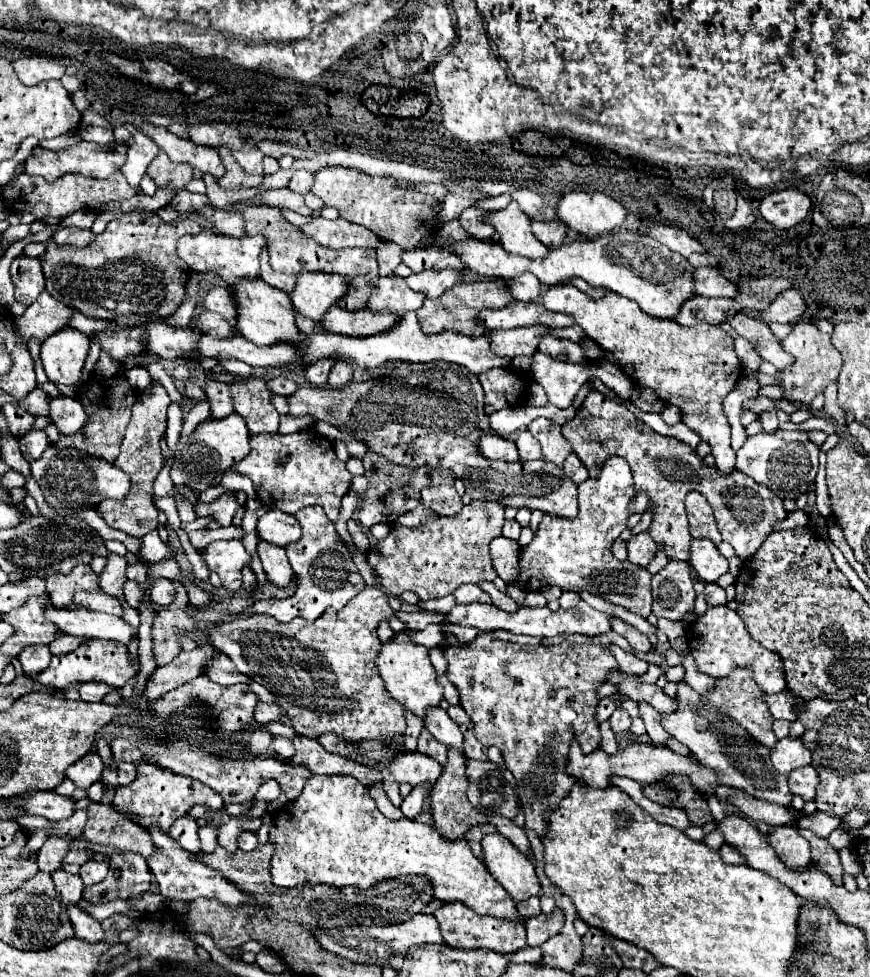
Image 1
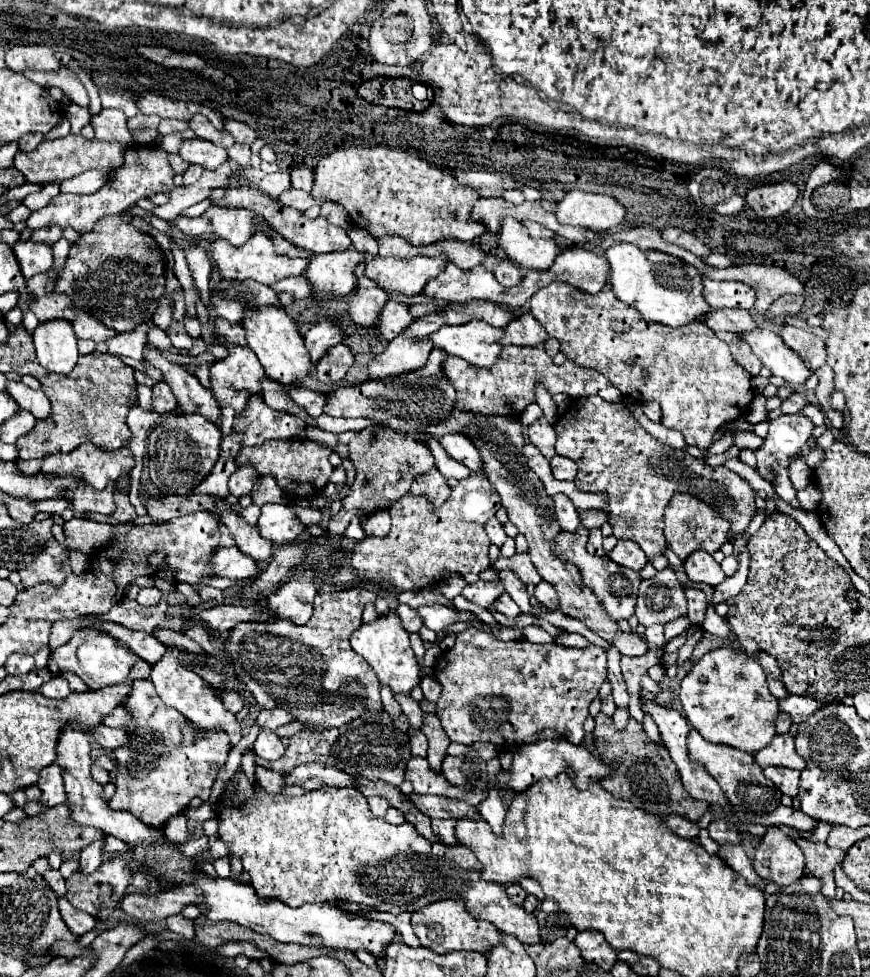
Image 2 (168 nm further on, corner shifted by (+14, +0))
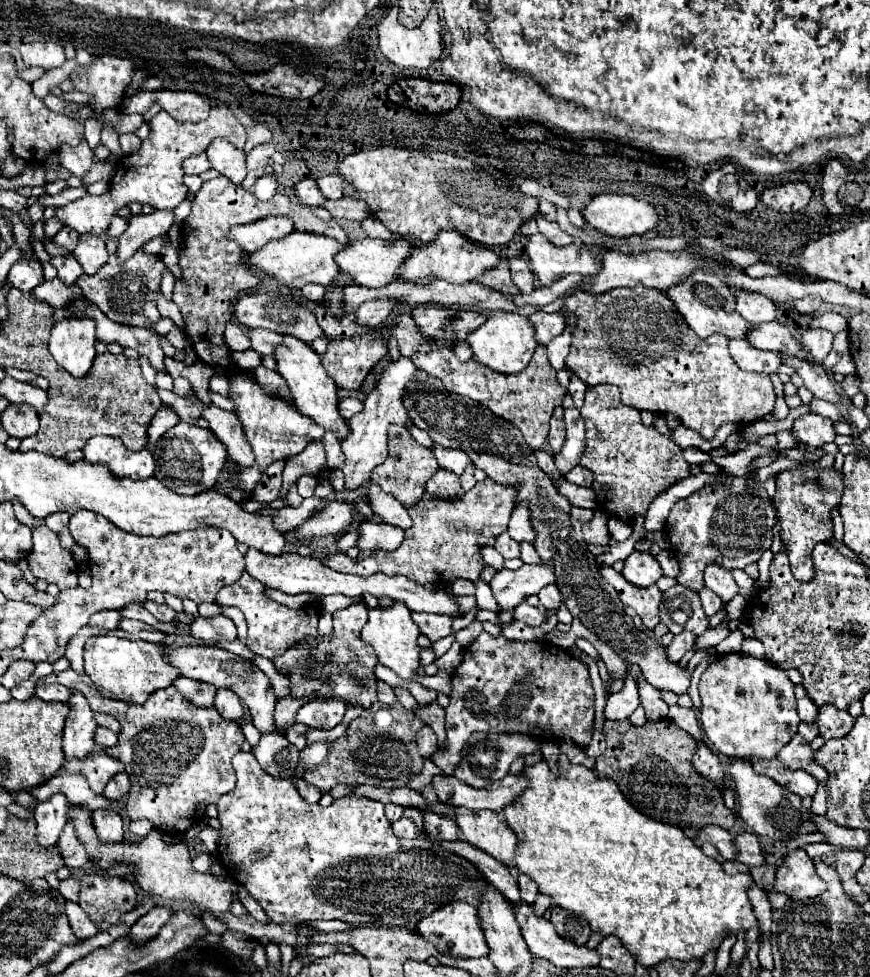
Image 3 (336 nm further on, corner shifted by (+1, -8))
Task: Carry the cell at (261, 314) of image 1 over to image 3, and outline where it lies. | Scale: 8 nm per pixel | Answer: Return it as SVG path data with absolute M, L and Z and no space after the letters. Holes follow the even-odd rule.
M283 336L283 344L277 346L275 358L277 358L277 372L283 376L283 380L287 382L287 386L291 390L293 406L303 416L309 416L313 422L317 422L319 426L335 432L339 440L347 438L347 434L351 434L351 428L347 426L347 420L339 414L337 386L335 386L335 382L331 382L331 378L323 370L319 354L315 350L311 350L305 342L301 342L293 336Z

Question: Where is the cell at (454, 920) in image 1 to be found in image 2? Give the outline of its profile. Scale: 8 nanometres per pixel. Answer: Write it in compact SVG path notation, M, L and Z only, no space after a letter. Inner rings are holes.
M438 900L430 906L424 906L422 910L416 910L412 914L412 928L420 938L420 944L434 950L436 954L448 954L452 950L488 952L502 940L502 932L498 932L494 924L470 918L460 900Z

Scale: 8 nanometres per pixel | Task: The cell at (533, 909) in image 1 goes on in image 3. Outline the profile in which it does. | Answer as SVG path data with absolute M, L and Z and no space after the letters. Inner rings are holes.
M519 874L517 876L517 882L519 882L519 892L521 892L521 898L523 902L527 904L533 904L535 902L535 896L539 894L535 882L531 880L531 876L525 876L525 874Z

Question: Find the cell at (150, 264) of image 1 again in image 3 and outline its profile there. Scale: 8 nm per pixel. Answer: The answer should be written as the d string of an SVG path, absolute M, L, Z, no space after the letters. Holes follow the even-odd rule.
M109 238L107 240L107 250L109 250L109 262L99 268L95 276L83 274L77 280L77 286L83 290L83 296L93 302L109 320L127 324L127 326L147 326L155 324L161 314L157 310L157 288L161 286L161 272L165 270L165 264L159 262L159 256L145 254L139 250L135 256L131 256L127 262L119 264L115 258L115 246L117 240Z

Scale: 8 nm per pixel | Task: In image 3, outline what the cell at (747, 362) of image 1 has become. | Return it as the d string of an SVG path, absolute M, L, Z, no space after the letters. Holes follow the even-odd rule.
M745 338L741 340L729 340L729 352L733 360L741 366L741 370L753 370L753 372L777 372L781 366L781 354L779 352L761 352L757 348L751 348Z

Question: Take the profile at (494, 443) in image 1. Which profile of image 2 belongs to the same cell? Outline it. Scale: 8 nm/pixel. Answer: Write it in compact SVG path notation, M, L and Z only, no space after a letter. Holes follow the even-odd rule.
M446 434L440 438L440 444L444 446L444 450L458 462L462 462L464 466L468 466L472 472L482 470L482 458L476 450L474 444L470 444L470 438L466 438L464 434Z

